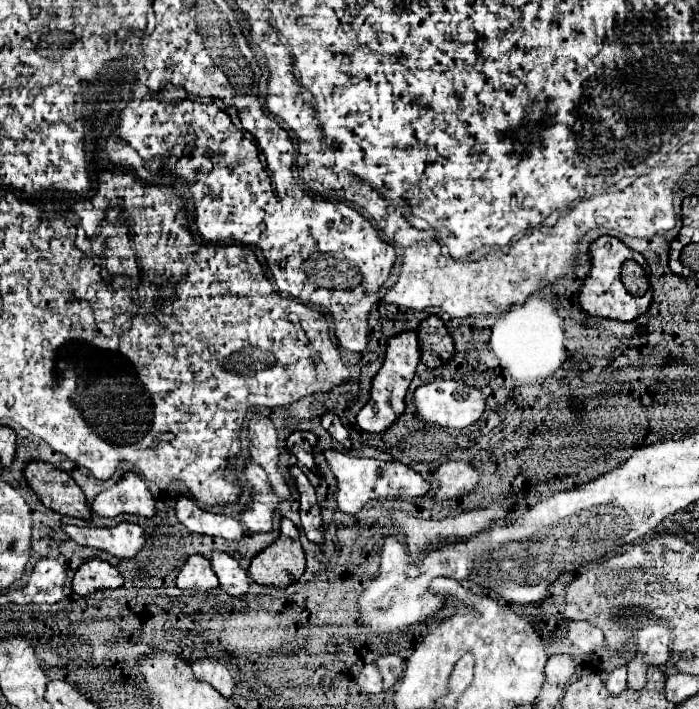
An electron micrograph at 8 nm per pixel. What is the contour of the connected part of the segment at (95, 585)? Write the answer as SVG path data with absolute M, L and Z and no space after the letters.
M97 557L85 559L77 567L73 581L71 581L73 591L79 595L89 595L91 591L105 589L105 587L119 587L119 585L123 585L121 573L113 565Z

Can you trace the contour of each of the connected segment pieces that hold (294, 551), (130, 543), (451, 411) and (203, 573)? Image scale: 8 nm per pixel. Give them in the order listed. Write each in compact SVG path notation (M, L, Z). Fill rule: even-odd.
M279 535L249 563L249 575L259 585L289 585L305 571L305 553L299 539Z
M123 521L115 527L77 527L77 525L63 525L63 531L77 541L79 545L91 545L97 549L105 549L115 557L135 557L135 553L145 543L145 533L137 523Z
M435 381L429 385L421 385L413 393L413 403L417 409L415 417L419 421L449 427L449 429L469 427L471 423L475 423L481 417L481 413L485 409L485 397L481 395L481 391L477 391L475 387L471 387L467 383L457 383L457 381Z
M191 555L181 567L175 583L179 589L201 589L201 591L219 585L217 575L209 565L209 559L205 559L203 555Z

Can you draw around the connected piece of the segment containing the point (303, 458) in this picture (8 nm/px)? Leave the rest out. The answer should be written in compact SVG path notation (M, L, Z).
M293 431L289 437L287 437L287 451L301 463L305 465L307 469L311 469L313 473L317 473L315 469L315 461L313 461L313 455L311 455L311 449L313 445L317 443L317 437L309 431Z

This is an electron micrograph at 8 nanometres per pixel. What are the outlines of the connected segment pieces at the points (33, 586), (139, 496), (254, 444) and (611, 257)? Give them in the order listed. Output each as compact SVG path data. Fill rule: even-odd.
M43 557L31 569L27 585L9 593L17 603L57 603L65 599L65 567L51 557Z
M125 471L111 489L105 489L95 497L91 509L103 517L115 517L121 513L151 517L155 515L155 499L137 473Z
M253 413L249 421L249 455L251 461L261 465L269 477L271 489L279 499L289 497L287 483L283 481L281 473L277 471L277 457L279 457L279 445L277 445L277 431L271 423L271 419Z
M603 235L599 239L595 239L589 245L589 257L591 257L591 267L589 267L589 275L581 281L581 291L579 291L579 303L581 307L589 313L589 315L597 315L597 317L607 317L607 319L619 319L619 321L631 321L639 315L643 315L649 307L651 301L651 291L649 295L643 297L635 297L631 293L625 291L621 279L619 279L619 271L621 271L621 263L625 259L635 259L645 263L643 255L635 253L633 249L629 249L623 241L619 241L617 237L611 235Z

